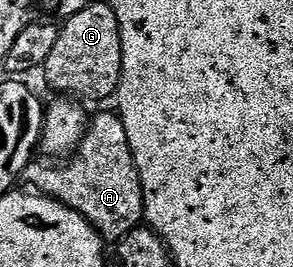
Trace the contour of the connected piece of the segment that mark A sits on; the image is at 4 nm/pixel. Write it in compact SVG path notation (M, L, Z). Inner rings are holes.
M104 111L101 115L91 116L88 131L79 147L65 158L57 167L43 167L39 161L29 163L28 168L20 174L20 183L33 192L57 199L62 205L74 209L100 234L101 239L115 245L125 239L129 233L145 222L142 185L138 177L136 162L126 137L126 125L122 125L119 114Z

